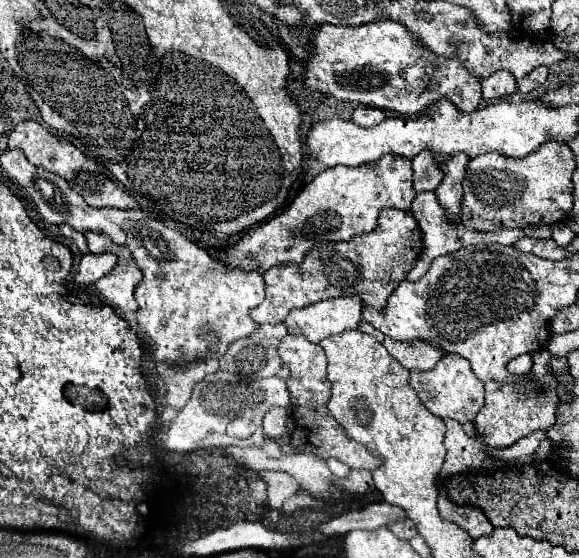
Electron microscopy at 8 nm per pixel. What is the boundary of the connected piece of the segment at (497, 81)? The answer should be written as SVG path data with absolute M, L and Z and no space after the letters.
M497 71L481 81L481 89L483 89L483 99L489 101L515 93L517 85L515 85L515 77L509 71Z

